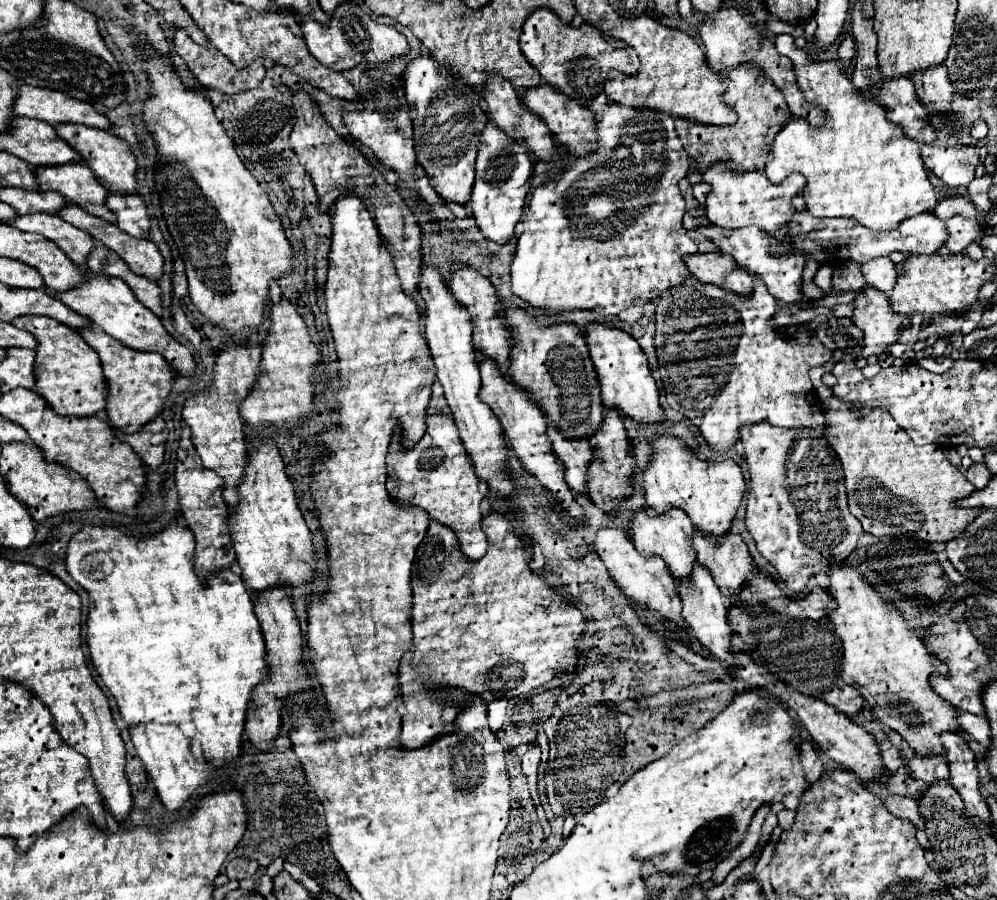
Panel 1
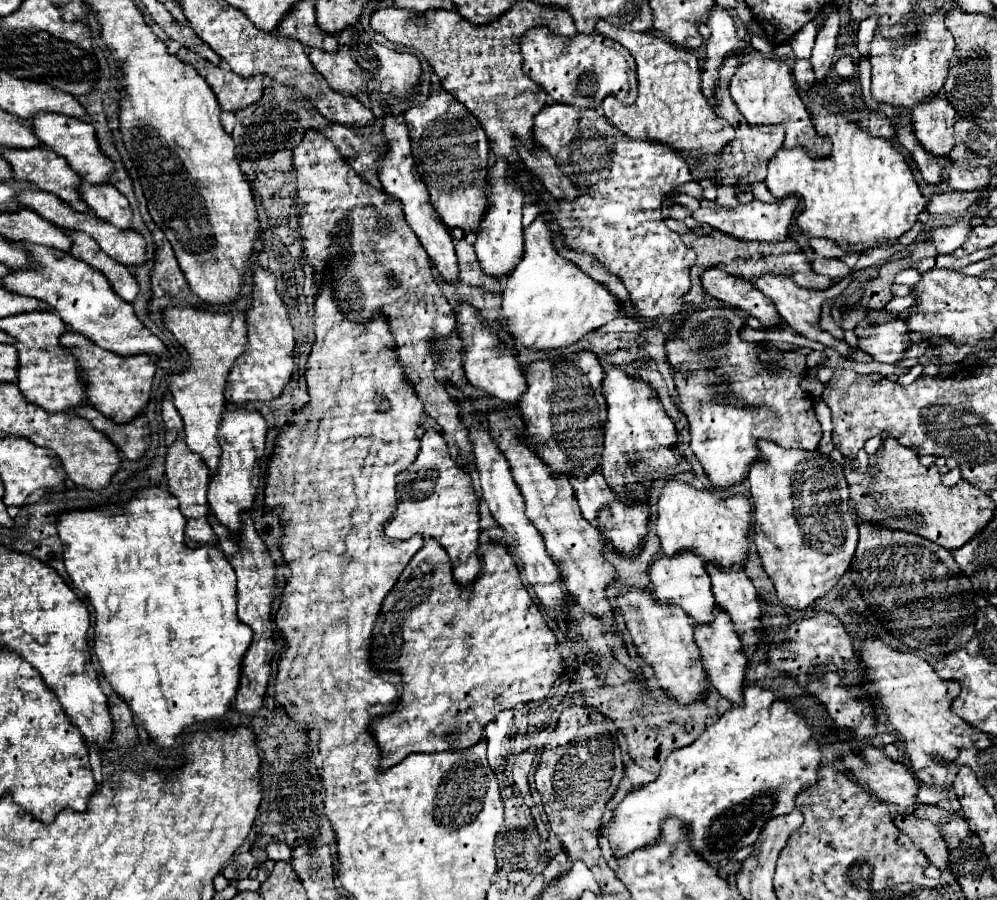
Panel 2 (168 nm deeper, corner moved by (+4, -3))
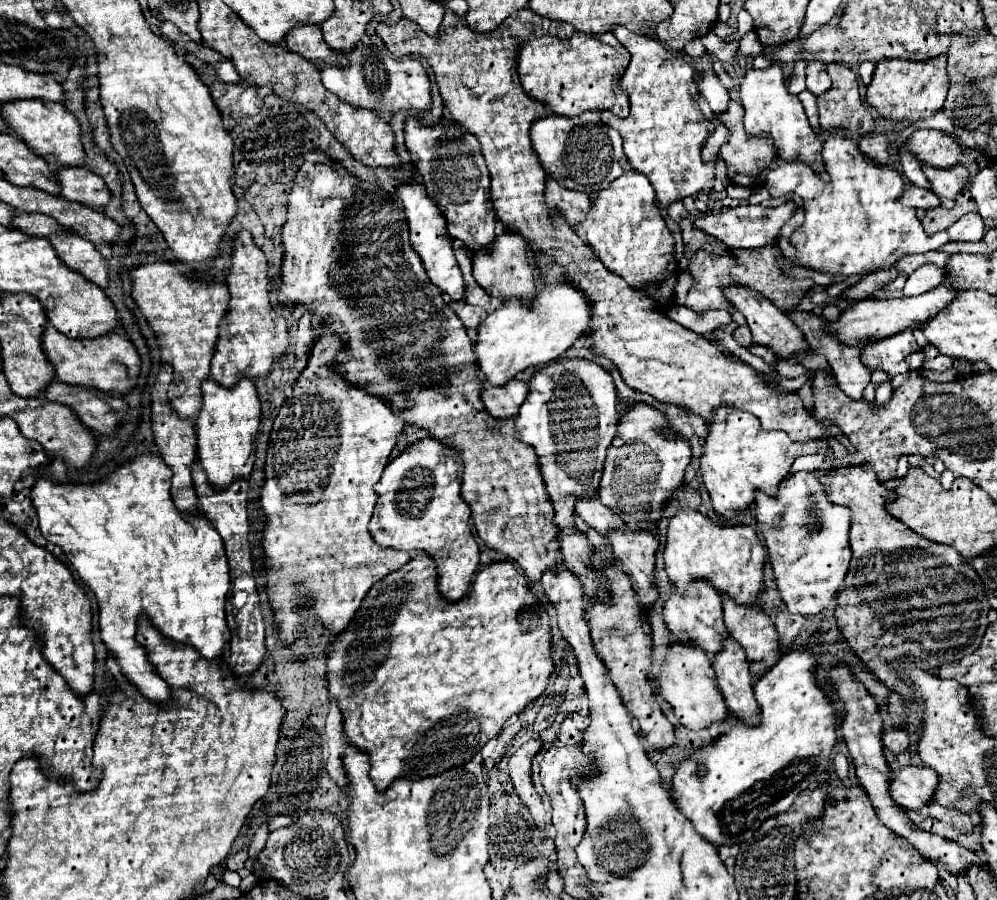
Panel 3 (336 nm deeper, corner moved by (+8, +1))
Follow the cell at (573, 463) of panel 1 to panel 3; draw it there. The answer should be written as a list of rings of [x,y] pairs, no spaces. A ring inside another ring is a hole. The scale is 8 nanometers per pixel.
[[[598,498],[592,500],[578,500],[576,504],[576,514],[590,526],[596,528],[596,532],[600,532],[604,538],[608,532],[616,530],[616,528],[626,528],[626,524],[620,520],[620,516],[616,516],[610,508],[602,506]]]

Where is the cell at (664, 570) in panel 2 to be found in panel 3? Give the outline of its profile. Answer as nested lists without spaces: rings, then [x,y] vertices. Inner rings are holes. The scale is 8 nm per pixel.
[[[706,580],[692,582],[684,596],[674,592],[672,598],[664,604],[664,620],[676,640],[688,640],[688,644],[700,646],[700,650],[706,654],[718,654],[722,650],[722,642],[730,636],[722,620],[722,598],[710,584],[706,584]]]

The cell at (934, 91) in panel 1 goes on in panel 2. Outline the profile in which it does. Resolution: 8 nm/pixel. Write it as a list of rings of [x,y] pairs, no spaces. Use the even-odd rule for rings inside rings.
[[[944,92],[932,96],[932,100],[920,102],[910,112],[920,144],[934,156],[950,154],[950,150],[954,148],[956,110],[948,104]]]

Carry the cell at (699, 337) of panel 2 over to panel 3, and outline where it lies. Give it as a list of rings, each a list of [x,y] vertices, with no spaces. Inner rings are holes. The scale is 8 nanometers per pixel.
[[[718,408],[714,420],[708,424],[708,440],[700,458],[704,484],[710,492],[712,506],[722,518],[746,512],[754,502],[756,492],[776,496],[778,484],[788,478],[792,462],[802,454],[816,454],[816,442],[792,442],[786,432],[762,430],[760,420],[736,408]]]

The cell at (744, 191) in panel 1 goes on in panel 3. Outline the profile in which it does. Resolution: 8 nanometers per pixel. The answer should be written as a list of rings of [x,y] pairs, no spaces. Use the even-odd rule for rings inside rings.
[[[786,202],[778,208],[762,208],[762,206],[738,206],[726,208],[720,214],[706,214],[694,222],[696,228],[704,230],[706,234],[714,236],[716,240],[724,242],[728,248],[762,248],[770,240],[778,238],[780,228],[792,218],[796,212],[794,202]]]

